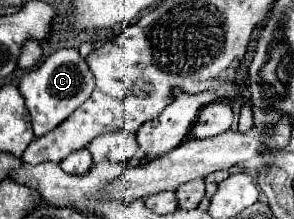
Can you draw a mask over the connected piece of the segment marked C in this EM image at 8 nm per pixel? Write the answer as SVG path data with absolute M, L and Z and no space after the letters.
M65 48L51 54L39 68L27 72L21 78L19 90L25 98L25 106L29 110L35 136L45 136L53 128L57 128L63 120L67 120L73 110L77 110L93 92L95 78L87 66L87 62L79 56L77 50Z

